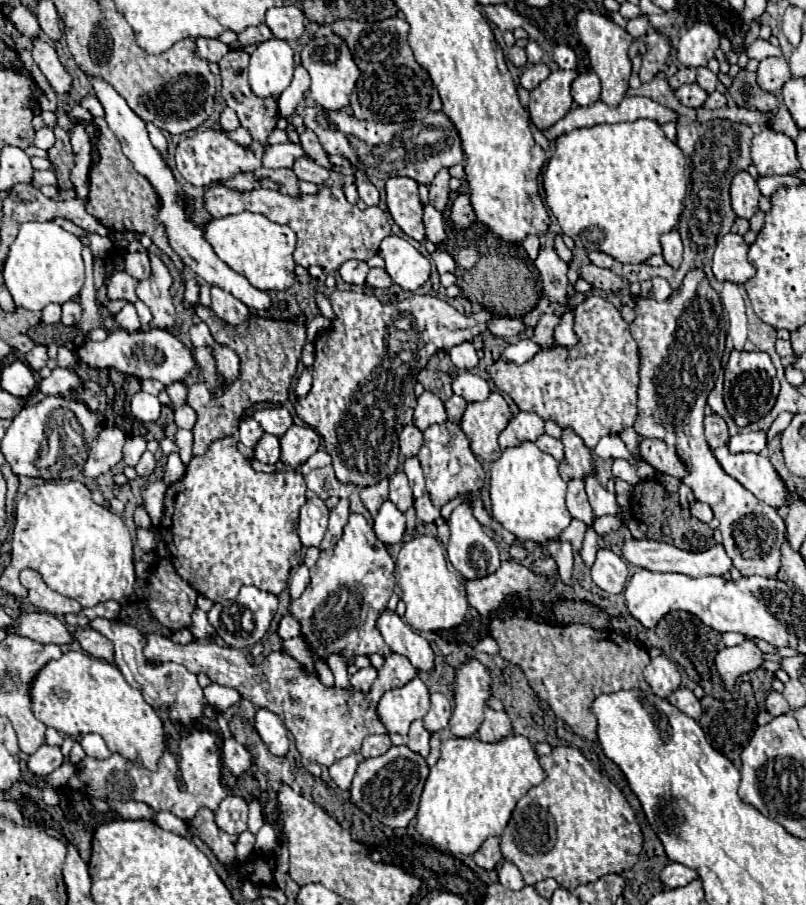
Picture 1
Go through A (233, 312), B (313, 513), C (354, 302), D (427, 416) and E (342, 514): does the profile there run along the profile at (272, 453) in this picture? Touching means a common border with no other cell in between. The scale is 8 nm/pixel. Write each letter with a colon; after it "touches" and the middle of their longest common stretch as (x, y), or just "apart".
A: apart
B: apart
C: apart
D: apart
E: apart

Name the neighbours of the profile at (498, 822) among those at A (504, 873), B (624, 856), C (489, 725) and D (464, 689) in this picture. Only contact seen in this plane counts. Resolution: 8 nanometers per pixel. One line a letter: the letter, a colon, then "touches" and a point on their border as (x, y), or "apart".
A: apart
B: touches (526, 793)
C: touches (491, 741)
D: touches (461, 737)

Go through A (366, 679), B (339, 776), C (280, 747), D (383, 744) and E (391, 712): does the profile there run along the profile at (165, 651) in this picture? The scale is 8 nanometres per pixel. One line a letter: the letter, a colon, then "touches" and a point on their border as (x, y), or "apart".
A: touches (369, 688)
B: touches (343, 757)
C: touches (277, 715)
D: touches (367, 737)
E: touches (381, 698)

